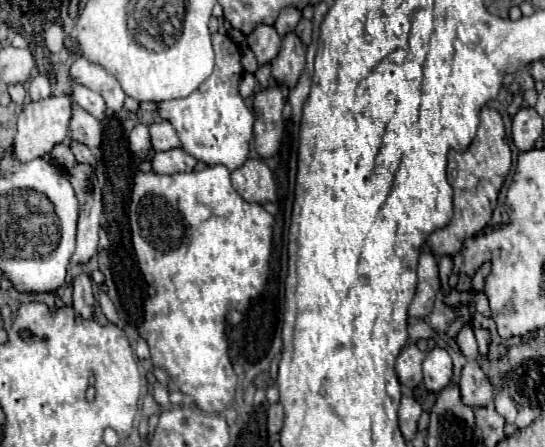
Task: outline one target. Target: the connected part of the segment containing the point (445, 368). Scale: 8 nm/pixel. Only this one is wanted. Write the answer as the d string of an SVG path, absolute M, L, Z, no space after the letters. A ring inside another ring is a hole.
M434 348L424 358L424 386L430 392L440 392L452 378L452 360L444 348Z

